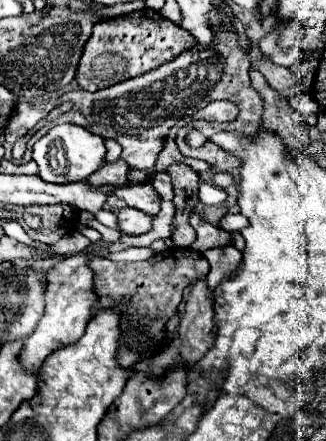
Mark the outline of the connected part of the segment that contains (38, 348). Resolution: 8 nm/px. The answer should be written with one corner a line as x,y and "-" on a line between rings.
72,255
60,261
60,265
48,269
44,315
38,321
36,331
26,339
26,343
22,345
22,351
18,353
18,361
28,373
36,373
40,365
46,361
46,357
56,349
76,343
82,337
88,321
92,319
92,307
98,303
98,295
92,291
94,275
86,263
88,263
88,257

